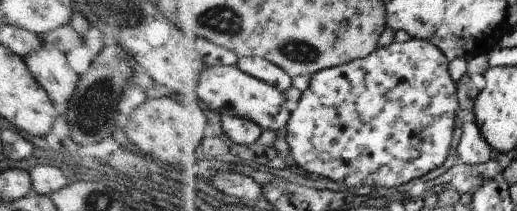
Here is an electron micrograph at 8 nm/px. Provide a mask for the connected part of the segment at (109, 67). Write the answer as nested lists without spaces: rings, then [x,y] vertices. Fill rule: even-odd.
[[[112,42],[98,51],[97,58],[92,62],[85,74],[80,75],[76,92],[68,102],[68,124],[72,126],[70,138],[81,146],[96,144],[110,136],[115,130],[118,102],[122,90],[133,83],[133,71],[137,68],[132,54],[128,54],[120,44]]]

